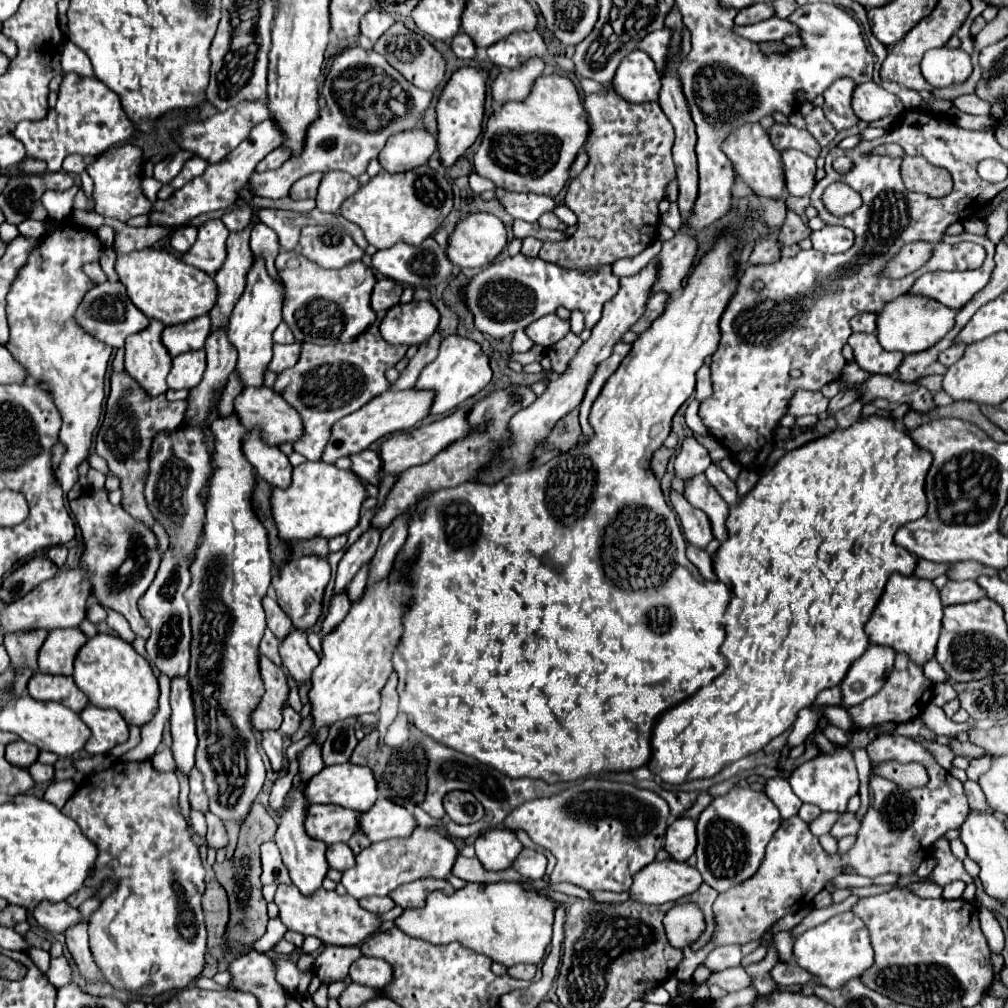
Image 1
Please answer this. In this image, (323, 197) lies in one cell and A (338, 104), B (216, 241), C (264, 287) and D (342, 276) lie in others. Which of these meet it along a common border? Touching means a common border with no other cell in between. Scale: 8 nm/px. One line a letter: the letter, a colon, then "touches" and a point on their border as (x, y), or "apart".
A: touches (343, 171)
B: apart
C: apart
D: apart

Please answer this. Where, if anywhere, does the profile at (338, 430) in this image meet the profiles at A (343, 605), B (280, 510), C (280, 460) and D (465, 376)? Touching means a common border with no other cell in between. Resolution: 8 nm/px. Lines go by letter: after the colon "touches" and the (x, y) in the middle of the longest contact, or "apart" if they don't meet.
A: apart
B: touches (326, 462)
C: apart
D: touches (431, 400)

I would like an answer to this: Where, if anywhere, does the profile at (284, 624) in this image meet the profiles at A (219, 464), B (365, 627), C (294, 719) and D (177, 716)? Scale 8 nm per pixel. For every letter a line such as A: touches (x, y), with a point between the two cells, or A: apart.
A: touches (264, 611)
B: apart
C: apart
D: apart

